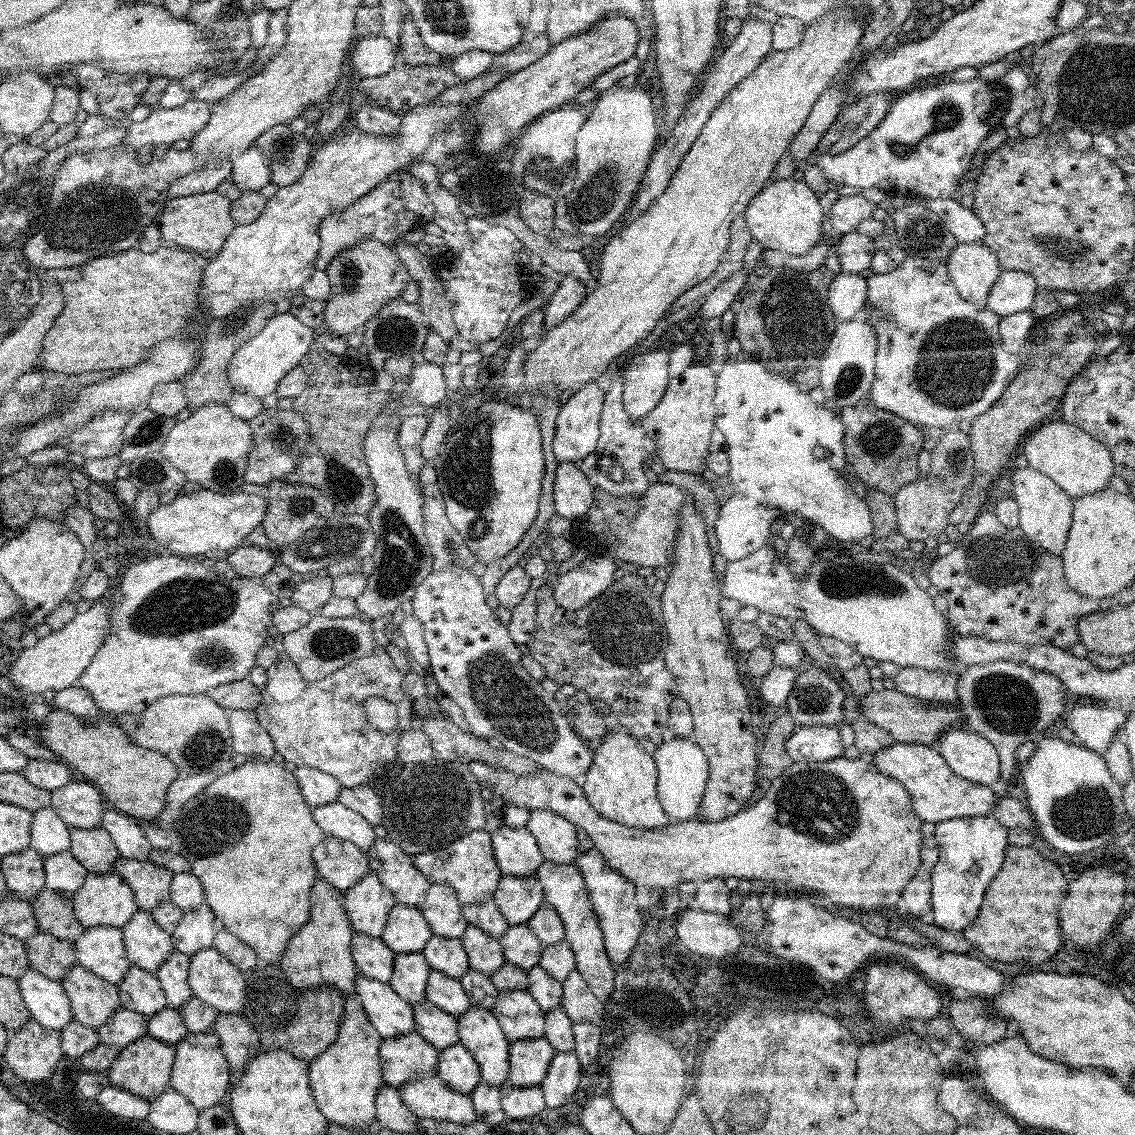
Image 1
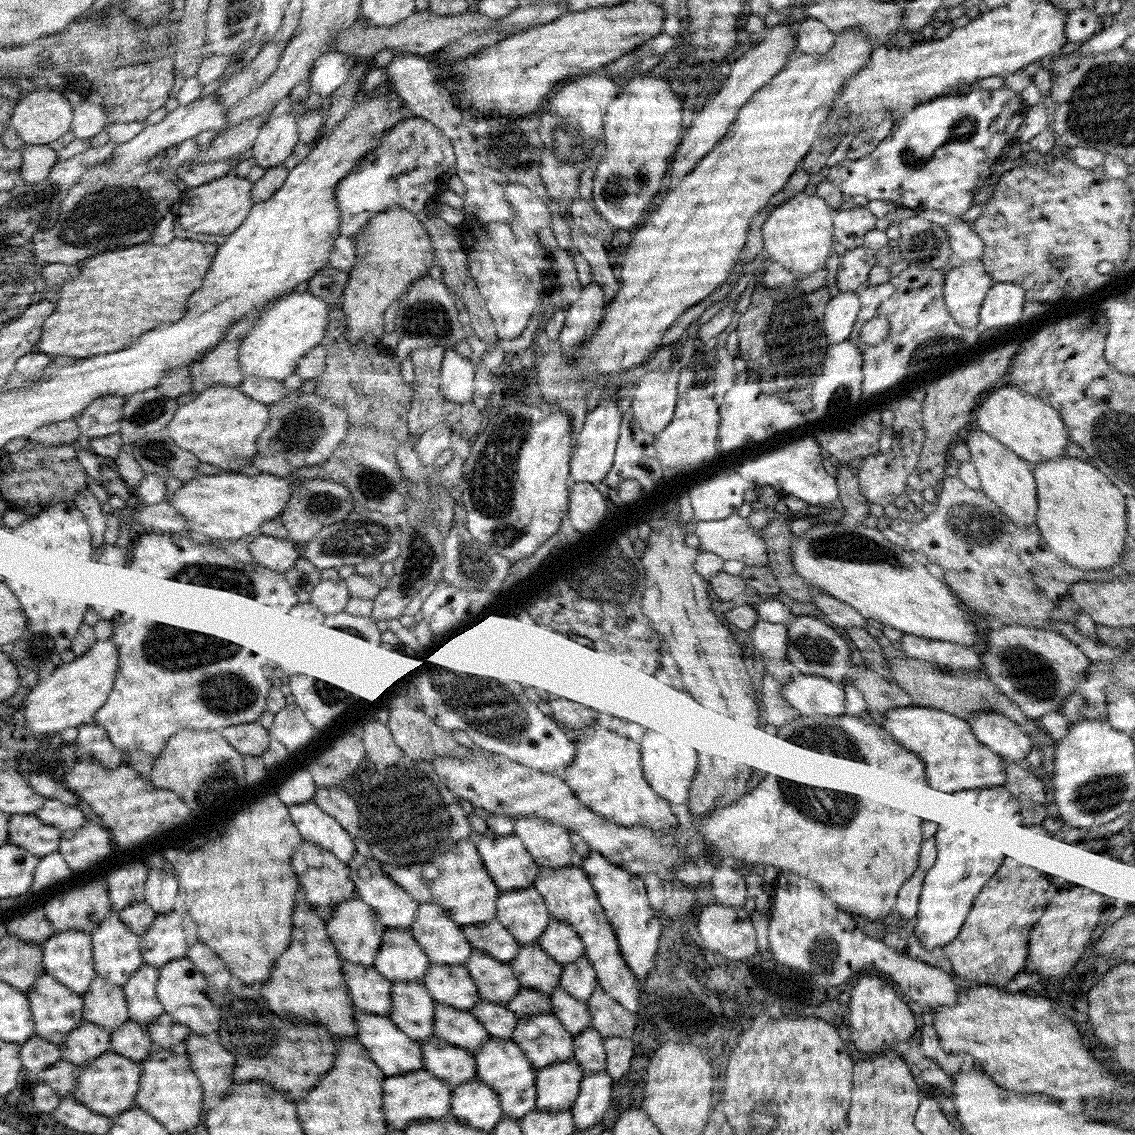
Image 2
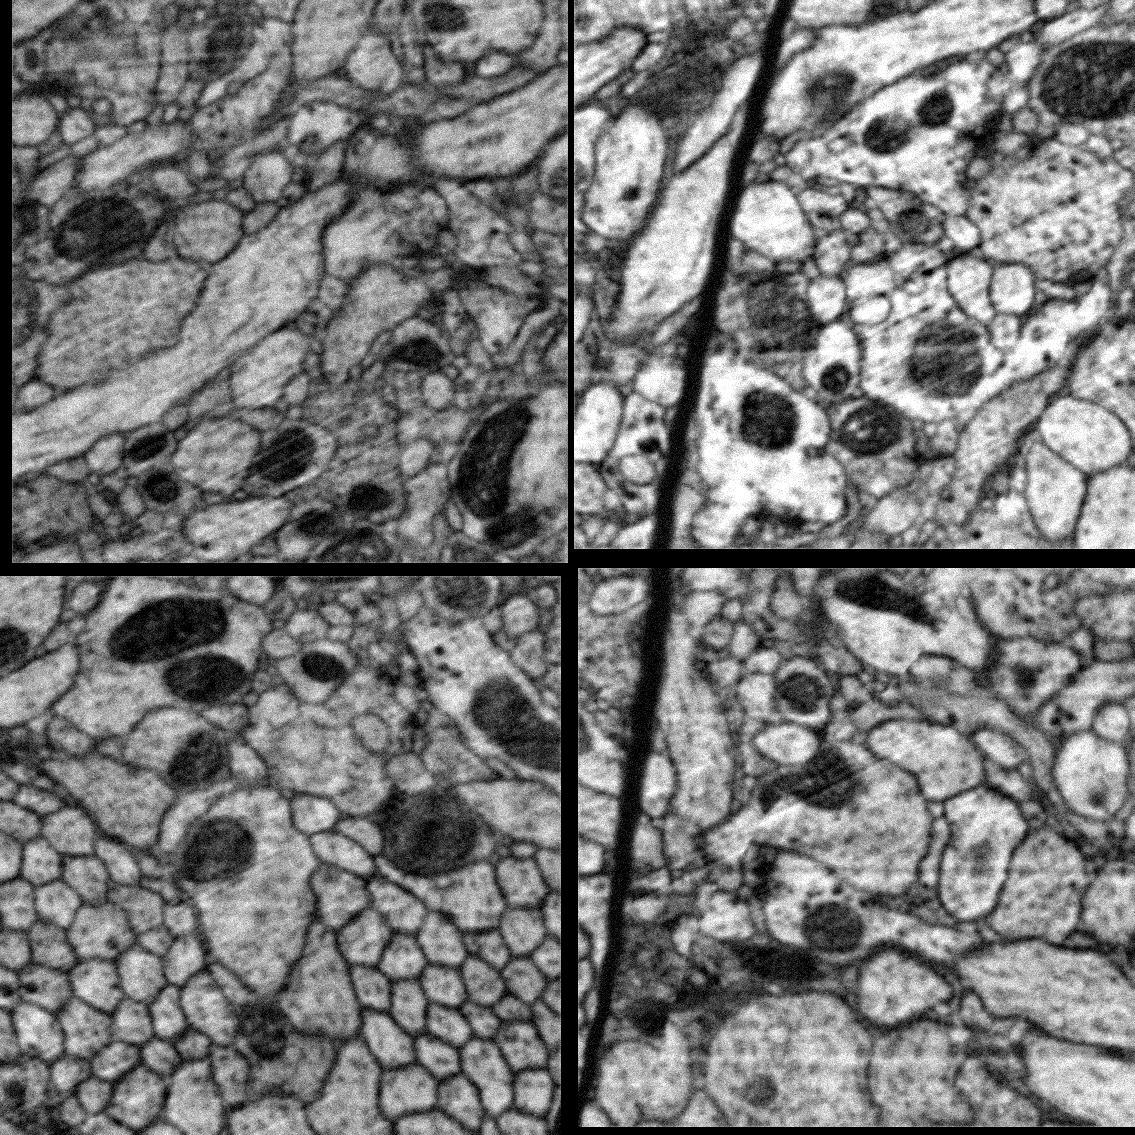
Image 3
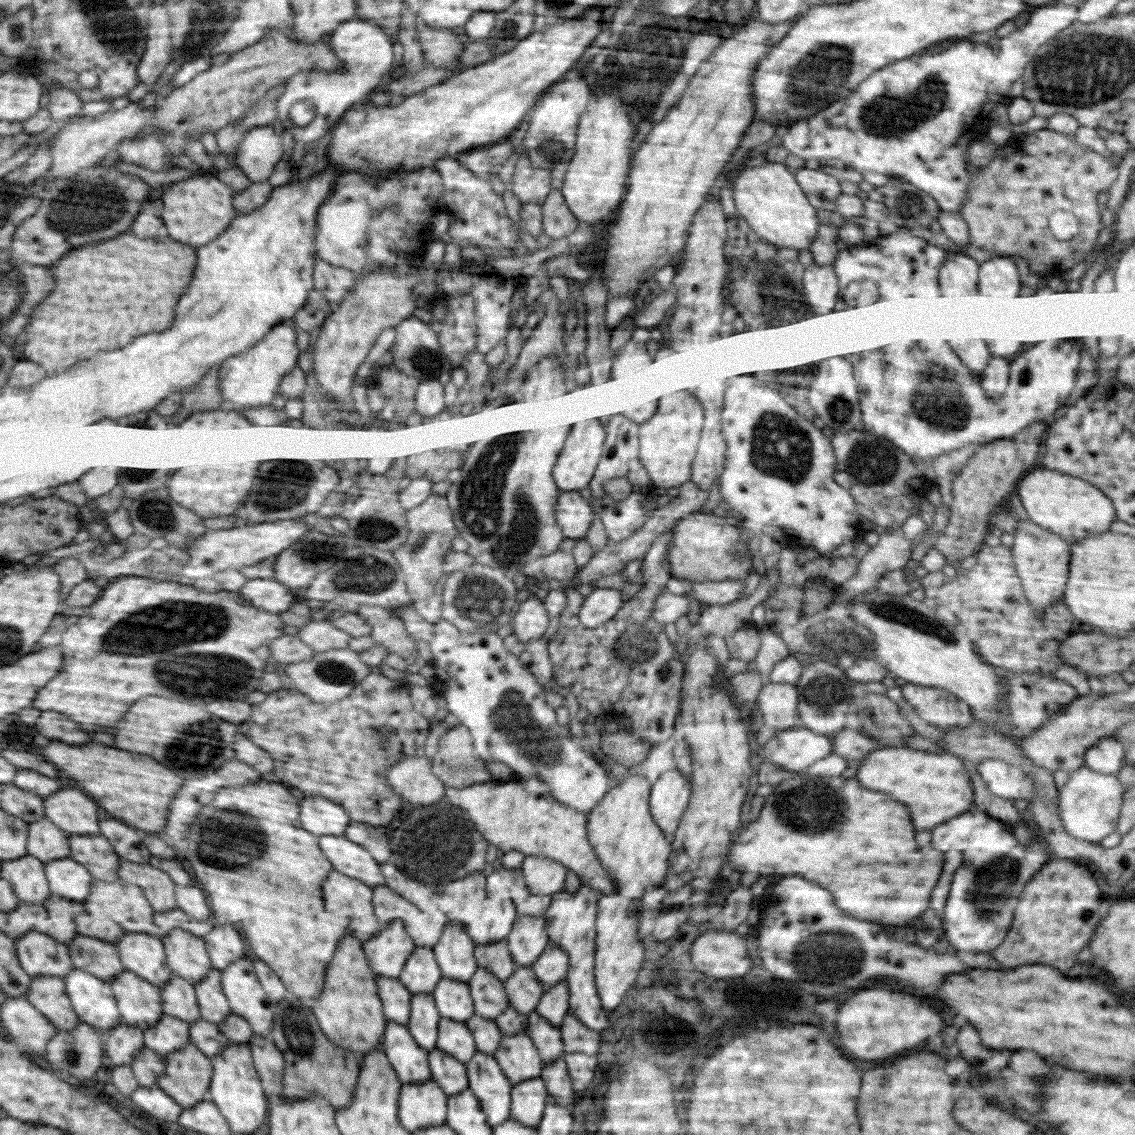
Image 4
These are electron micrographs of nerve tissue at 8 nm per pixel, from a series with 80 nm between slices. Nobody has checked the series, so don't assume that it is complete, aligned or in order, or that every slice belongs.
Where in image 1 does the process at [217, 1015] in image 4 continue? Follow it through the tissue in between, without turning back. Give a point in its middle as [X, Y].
[174, 975]

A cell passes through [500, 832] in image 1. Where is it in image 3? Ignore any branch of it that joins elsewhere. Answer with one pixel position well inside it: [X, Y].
[522, 882]

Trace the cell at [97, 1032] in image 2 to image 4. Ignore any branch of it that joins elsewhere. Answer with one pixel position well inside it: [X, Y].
[172, 1033]

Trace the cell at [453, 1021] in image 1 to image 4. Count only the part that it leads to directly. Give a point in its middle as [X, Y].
[453, 1076]

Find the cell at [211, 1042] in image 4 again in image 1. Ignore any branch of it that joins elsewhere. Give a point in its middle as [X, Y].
[169, 1026]

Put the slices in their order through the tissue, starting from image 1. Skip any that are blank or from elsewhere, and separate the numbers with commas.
1, 2, 3, 4

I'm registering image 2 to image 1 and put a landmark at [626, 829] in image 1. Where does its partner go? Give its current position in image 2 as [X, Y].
[620, 820]

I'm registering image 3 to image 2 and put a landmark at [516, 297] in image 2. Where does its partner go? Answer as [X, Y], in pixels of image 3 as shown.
[504, 320]

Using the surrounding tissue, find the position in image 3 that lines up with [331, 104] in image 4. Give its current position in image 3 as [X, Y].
[339, 131]

